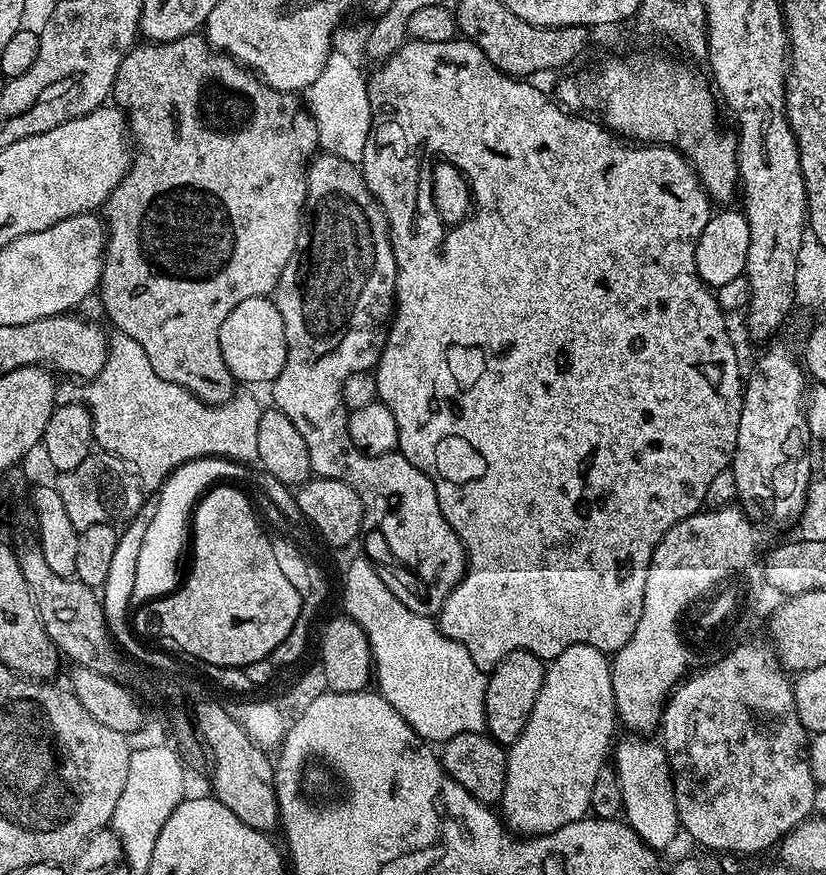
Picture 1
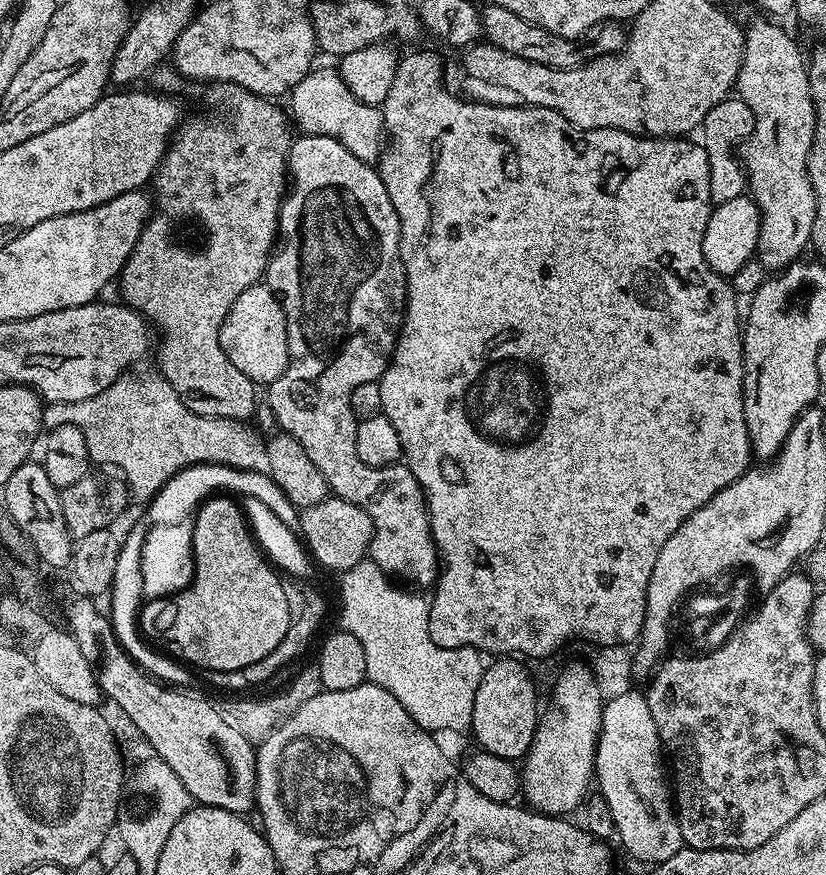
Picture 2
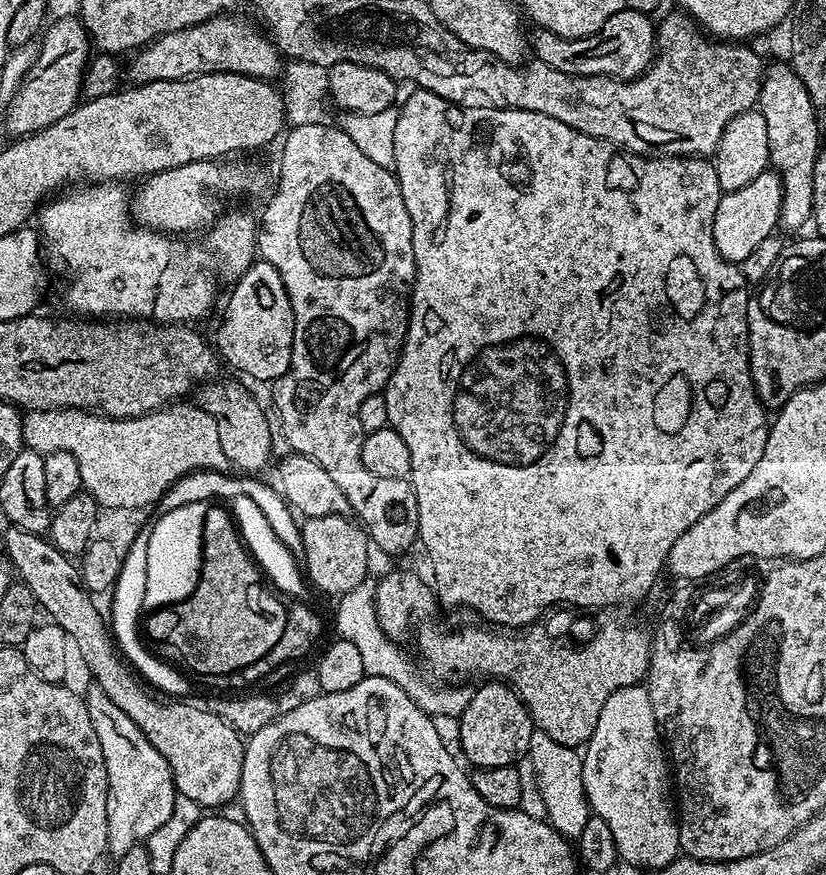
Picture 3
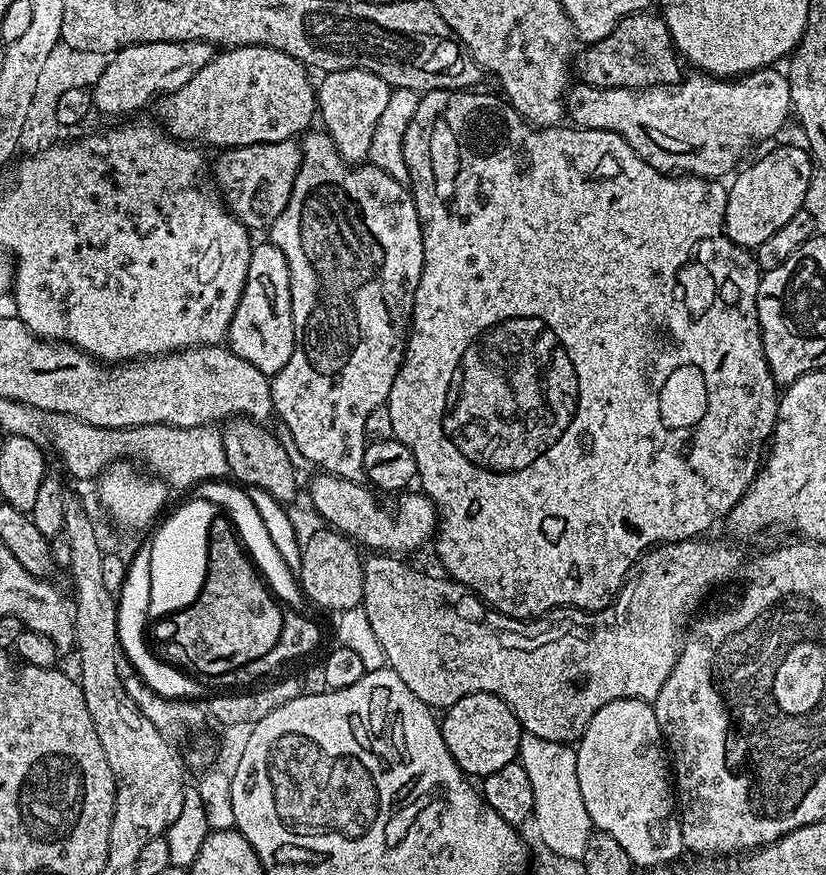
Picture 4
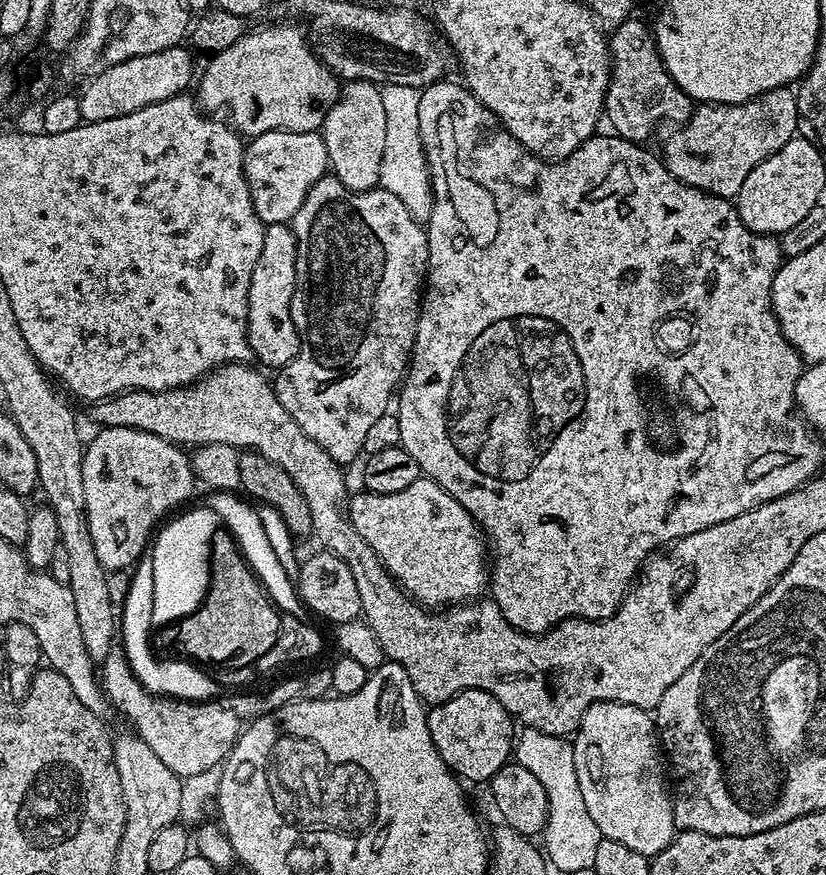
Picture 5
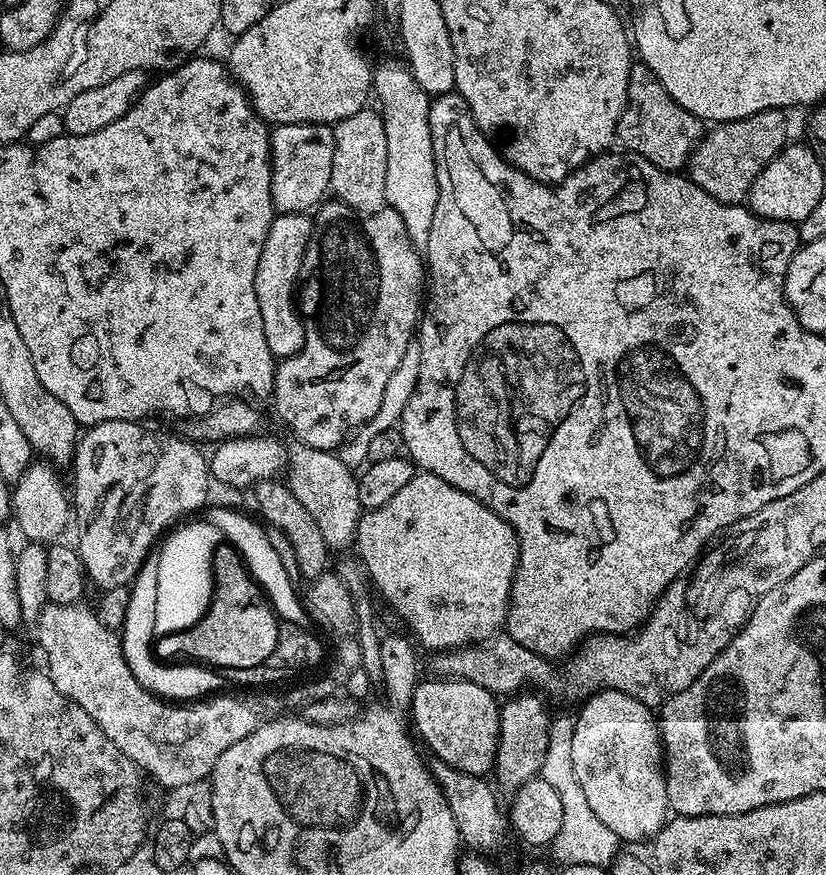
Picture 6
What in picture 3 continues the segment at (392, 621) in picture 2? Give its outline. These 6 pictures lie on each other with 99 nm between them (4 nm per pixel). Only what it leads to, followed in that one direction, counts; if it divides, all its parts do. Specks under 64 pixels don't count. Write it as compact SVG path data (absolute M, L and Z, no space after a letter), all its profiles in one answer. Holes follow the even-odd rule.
M369 578L363 580L354 590L350 590L342 597L339 597L336 608L336 633L335 635L342 640L354 642L358 646L358 651L362 657L362 666L364 667L365 676L377 676L386 678L390 682L397 684L423 712L428 713L433 718L440 716L452 716L458 718L466 710L470 702L473 689L468 686L441 686L431 679L423 680L420 672L416 669L417 661L413 653L407 652L404 646L397 641L391 640L384 633L376 613L376 580ZM412 656L413 660L412 661ZM416 663L416 664L415 664ZM436 683L436 684L431 684ZM444 687L444 688L439 688Z

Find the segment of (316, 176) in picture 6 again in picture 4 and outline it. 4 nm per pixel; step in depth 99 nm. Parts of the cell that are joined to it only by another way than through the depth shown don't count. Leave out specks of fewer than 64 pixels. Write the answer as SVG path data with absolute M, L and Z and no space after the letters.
M295 139L283 140L277 144L251 144L250 146L238 146L237 148L225 148L210 168L210 175L218 189L225 208L232 215L237 216L245 228L271 229L272 223L286 210L286 202L290 202L290 190L294 190L294 178L300 169L300 145Z

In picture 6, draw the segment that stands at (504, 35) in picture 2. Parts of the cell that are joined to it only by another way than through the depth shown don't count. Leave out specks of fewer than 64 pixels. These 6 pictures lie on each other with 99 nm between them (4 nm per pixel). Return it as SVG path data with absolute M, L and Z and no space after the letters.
M633 63L630 70L630 86L628 87L628 105L622 110L616 127L616 140L627 151L646 158L663 172L679 173L688 163L689 156L696 145L704 139L705 121L698 119L690 110L678 106L670 94L666 94L666 86L658 82L658 78L642 63Z

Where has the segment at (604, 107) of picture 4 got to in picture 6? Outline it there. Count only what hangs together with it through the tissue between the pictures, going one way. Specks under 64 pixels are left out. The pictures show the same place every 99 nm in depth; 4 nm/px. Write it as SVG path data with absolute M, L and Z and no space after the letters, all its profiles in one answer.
M771 108L770 110L762 110L750 118L725 120L709 127L704 133L704 139L696 145L696 149L692 151L692 155L688 158L687 175L699 188L706 190L706 194L718 198L718 202L740 204L747 201L748 191L754 182L754 178L758 178L758 174L762 174L764 167L784 149L785 144L789 143L788 120L784 116L787 115L781 109Z

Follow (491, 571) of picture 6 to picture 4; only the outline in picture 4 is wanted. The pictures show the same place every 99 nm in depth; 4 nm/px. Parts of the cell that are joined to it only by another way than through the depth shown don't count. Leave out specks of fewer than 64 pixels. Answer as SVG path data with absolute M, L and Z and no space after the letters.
M316 474L308 488L312 508L324 519L323 523L365 549L372 548L368 550L375 550L380 554L408 554L404 552L416 552L427 540L429 543L433 539L438 527L436 507L423 491L412 490L401 495L397 499L401 500L396 504L396 512L383 508L372 495L373 489L359 480L347 480L327 474Z

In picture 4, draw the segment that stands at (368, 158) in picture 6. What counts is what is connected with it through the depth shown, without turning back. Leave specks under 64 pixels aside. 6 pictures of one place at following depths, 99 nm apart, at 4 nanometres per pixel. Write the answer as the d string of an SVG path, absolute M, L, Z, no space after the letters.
M339 68L337 72L323 73L321 82L316 88L316 107L319 119L324 119L323 131L338 146L342 158L349 162L368 160L370 142L374 142L374 130L378 126L378 118L390 103L393 88L378 74L370 74L370 70L361 68Z

